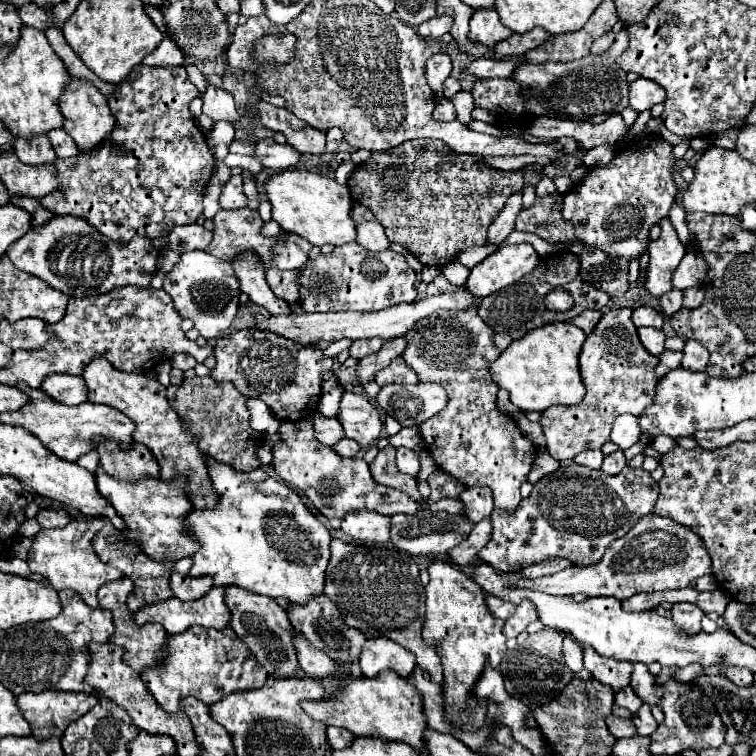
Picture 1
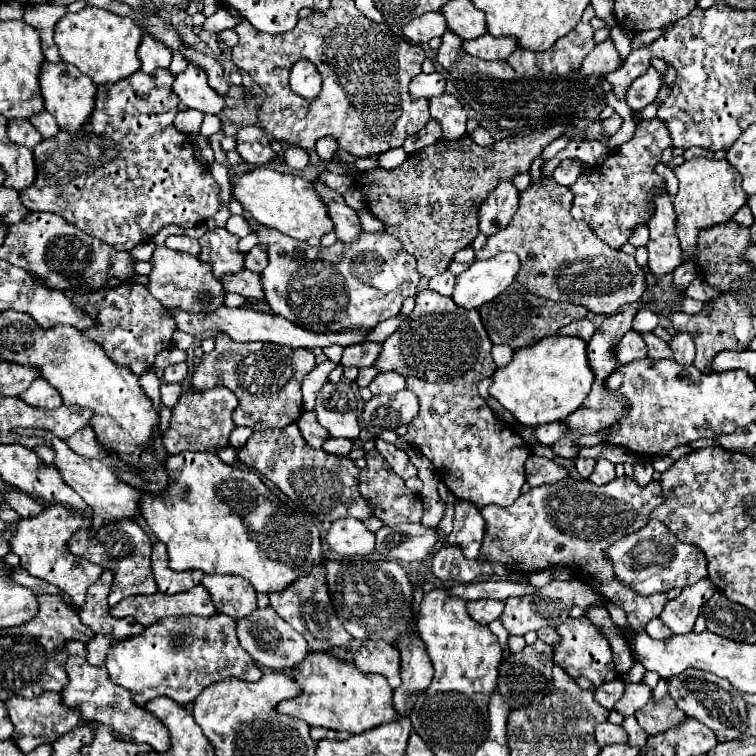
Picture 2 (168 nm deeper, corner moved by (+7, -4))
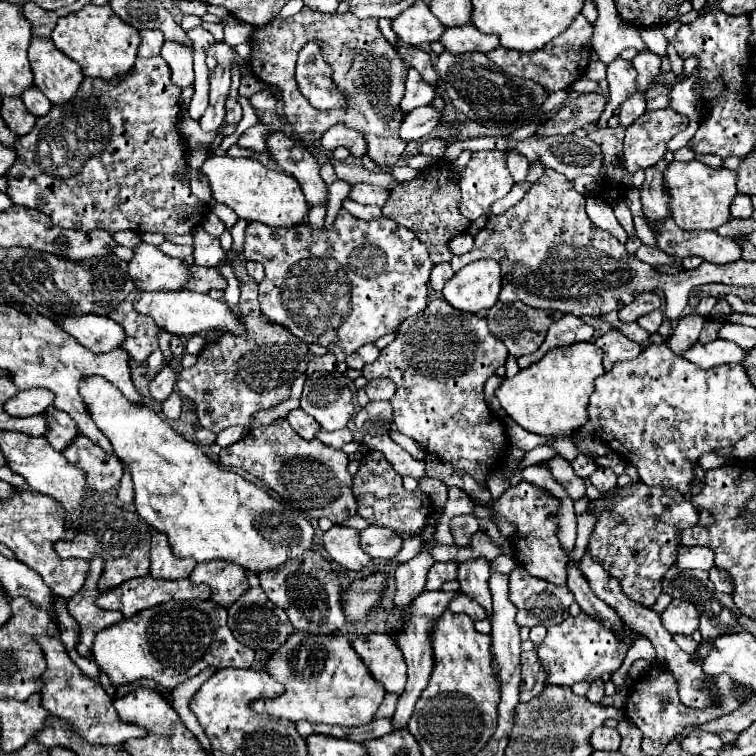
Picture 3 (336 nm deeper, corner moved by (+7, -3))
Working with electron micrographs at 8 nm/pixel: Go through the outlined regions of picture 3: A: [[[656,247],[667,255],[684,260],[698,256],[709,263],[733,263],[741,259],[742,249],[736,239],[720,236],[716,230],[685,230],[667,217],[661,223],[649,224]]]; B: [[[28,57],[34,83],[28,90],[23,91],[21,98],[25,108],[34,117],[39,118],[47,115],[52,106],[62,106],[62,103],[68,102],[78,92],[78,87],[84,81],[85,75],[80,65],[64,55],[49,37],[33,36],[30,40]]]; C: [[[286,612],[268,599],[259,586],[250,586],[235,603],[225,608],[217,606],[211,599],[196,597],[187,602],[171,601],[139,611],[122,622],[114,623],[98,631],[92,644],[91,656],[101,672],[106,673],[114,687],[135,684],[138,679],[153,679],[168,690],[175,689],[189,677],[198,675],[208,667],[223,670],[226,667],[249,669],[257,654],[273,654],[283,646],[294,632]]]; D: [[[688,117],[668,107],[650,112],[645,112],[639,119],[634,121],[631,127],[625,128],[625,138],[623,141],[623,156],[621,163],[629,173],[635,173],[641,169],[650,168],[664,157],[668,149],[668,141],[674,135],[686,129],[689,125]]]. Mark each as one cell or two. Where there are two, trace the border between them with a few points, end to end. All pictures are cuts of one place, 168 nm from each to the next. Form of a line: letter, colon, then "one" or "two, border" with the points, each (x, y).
A: one
B: two, border (33, 86), (39, 89), (53, 105)
C: two, border (227, 608), (226, 624), (233, 636), (239, 642), (249, 646), (256, 654)
D: one

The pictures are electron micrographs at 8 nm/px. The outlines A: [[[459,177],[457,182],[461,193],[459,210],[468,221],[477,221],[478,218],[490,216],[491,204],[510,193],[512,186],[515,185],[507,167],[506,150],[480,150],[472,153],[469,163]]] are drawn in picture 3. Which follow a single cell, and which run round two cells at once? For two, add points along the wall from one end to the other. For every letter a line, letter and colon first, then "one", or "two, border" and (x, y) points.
A: one

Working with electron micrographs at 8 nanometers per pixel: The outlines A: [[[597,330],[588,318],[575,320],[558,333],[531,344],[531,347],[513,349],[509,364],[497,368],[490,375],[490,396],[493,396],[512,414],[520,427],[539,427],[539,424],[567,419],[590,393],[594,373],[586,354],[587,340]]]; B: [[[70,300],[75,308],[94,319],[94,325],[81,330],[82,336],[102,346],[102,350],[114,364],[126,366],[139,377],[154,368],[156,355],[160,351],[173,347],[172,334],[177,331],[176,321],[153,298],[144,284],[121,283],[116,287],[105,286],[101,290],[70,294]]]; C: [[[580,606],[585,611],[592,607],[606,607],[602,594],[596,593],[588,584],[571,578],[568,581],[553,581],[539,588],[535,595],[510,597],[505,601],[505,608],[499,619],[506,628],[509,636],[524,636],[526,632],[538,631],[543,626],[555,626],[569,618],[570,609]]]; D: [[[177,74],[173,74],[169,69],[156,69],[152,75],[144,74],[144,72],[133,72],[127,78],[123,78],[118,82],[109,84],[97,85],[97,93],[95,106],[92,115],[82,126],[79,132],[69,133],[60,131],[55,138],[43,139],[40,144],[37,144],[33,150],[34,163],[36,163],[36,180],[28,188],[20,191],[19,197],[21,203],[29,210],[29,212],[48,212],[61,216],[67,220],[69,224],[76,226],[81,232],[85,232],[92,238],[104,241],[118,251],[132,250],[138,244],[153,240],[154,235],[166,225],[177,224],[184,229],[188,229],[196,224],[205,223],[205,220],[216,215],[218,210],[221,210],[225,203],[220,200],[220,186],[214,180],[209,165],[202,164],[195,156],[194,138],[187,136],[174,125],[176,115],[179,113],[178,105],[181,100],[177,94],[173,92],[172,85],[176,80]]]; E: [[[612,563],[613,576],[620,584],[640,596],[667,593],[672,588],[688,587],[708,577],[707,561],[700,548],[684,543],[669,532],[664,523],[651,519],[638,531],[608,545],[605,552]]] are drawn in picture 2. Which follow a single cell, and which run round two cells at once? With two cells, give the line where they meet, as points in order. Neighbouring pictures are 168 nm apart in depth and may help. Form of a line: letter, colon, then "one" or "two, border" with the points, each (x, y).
A: two, border (556, 333), (577, 336), (586, 341)
B: one
C: one
D: one
E: one

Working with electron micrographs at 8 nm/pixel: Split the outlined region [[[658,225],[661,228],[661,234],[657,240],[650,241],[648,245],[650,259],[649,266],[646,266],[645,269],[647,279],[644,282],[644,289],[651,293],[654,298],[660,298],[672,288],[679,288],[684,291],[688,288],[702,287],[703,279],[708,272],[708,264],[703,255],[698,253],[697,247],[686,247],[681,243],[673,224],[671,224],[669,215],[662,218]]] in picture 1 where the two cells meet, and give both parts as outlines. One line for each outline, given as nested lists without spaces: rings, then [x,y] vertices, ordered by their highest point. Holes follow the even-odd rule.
[[[669,215],[658,222],[661,234],[657,240],[650,241],[648,252],[650,254],[649,266],[646,266],[647,279],[644,289],[654,298],[660,298],[672,290],[672,276],[679,263],[685,257],[686,246],[681,243],[679,236]]]
[[[695,246],[686,247],[686,254],[672,276],[674,288],[687,290],[702,287],[703,279],[708,272],[708,264]]]

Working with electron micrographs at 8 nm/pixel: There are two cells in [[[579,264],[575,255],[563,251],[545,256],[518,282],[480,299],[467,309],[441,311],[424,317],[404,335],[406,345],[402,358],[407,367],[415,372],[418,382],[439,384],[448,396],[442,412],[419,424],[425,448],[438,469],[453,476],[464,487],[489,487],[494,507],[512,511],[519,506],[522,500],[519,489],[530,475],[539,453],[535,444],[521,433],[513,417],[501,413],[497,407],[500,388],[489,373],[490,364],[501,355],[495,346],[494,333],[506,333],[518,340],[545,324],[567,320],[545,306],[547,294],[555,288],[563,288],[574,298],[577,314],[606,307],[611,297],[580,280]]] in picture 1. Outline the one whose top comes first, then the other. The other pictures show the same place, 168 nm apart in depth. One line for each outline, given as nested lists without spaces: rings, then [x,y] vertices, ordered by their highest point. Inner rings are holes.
[[[563,251],[541,258],[536,268],[518,282],[480,299],[477,302],[478,316],[494,330],[494,333],[506,333],[514,340],[518,340],[527,335],[527,332],[534,331],[545,324],[558,322],[557,320],[567,320],[567,318],[561,318],[559,312],[551,311],[545,306],[547,294],[555,288],[563,288],[574,298],[574,302],[577,302],[577,314],[585,312],[585,310],[601,310],[612,299],[610,296],[604,295],[603,291],[599,291],[598,288],[591,287],[580,280],[579,264],[580,260],[576,259],[575,255]]]
[[[477,303],[464,310],[441,311],[418,320],[415,327],[411,327],[404,335],[404,340],[406,345],[402,358],[407,367],[417,375],[418,382],[439,384],[448,396],[447,406],[443,411],[424,420],[418,427],[425,448],[431,453],[435,465],[466,488],[477,485],[489,487],[492,490],[494,507],[509,511],[517,508],[522,500],[519,489],[530,475],[539,450],[521,433],[513,417],[501,413],[497,407],[497,391],[500,388],[491,378],[489,367],[499,358],[501,351],[495,346],[494,330],[478,316]]]

